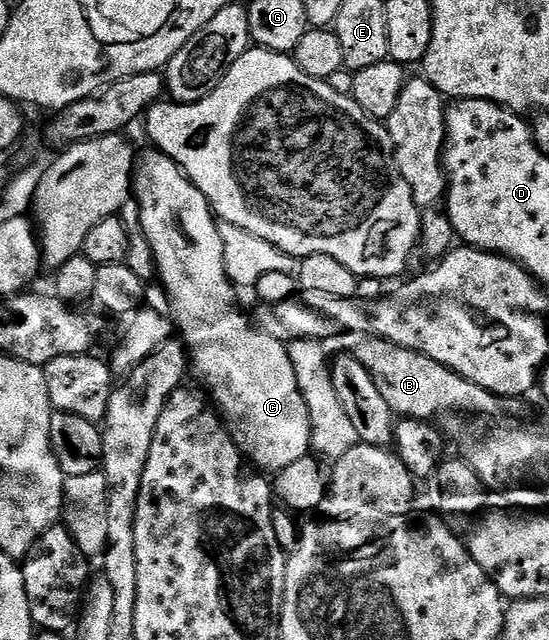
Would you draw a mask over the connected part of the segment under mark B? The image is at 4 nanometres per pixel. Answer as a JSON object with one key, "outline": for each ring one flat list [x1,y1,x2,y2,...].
{"outline":[[348,333,341,336,341,343,341,350,345,354,356,357,360,365,368,369,372,381,376,381,376,389,380,389,384,401,388,401,395,416,434,421,447,413,461,413,471,417,470,415,494,415,498,411,499,396,432,361,432,357,404,349,376,335]]}

